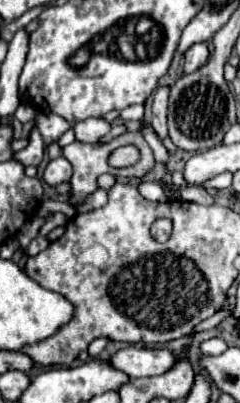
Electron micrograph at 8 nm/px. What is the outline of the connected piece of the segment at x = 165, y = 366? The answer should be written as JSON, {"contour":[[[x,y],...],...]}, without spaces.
{"contour":[[[125,347],[111,357],[111,363],[127,373],[129,377],[155,377],[167,373],[179,357],[171,349],[147,349],[147,347]]]}

